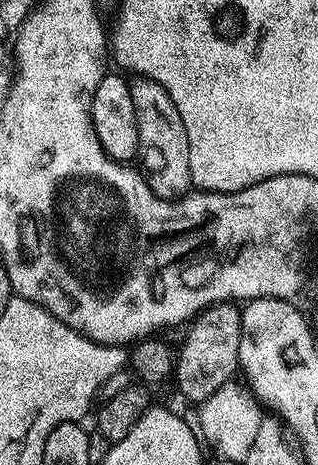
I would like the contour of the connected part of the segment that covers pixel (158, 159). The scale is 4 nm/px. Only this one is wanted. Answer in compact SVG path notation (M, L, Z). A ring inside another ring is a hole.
M134 80L129 90L131 91L131 103L135 103L135 123L139 127L139 161L145 164L146 169L144 169L143 176L148 181L154 196L172 202L190 192L193 185L191 155L187 151L187 127L183 127L183 115L179 115L179 107L171 103L171 95L167 95L167 91L163 91L154 81Z

